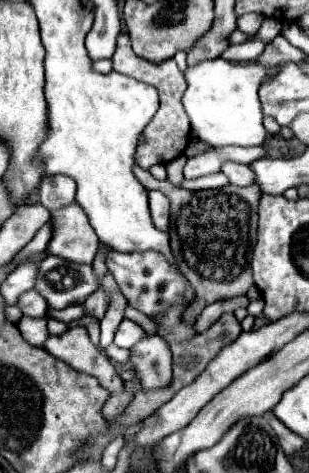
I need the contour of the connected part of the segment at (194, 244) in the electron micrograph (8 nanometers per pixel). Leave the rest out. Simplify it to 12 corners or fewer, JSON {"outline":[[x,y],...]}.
{"outline":[[155,180],[171,202],[171,250],[195,300],[245,296],[257,244],[257,184],[189,192]]}

